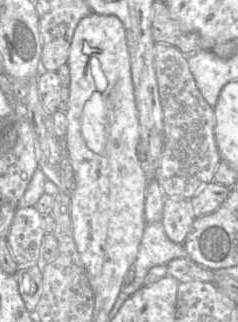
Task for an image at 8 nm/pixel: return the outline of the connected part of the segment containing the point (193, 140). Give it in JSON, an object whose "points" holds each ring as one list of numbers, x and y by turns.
{"points":[[155,43,154,69,163,111,163,151,155,179,166,198,191,199,204,185,213,181,221,161,214,135,214,107,201,95,189,70,187,57,175,46]]}

